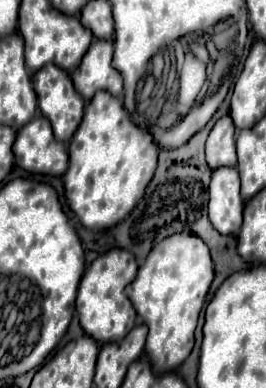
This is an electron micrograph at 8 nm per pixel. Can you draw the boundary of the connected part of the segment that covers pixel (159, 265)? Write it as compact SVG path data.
M177 232L175 236L167 236L167 240L161 240L159 244L155 244L155 248L151 248L151 252L147 254L147 260L137 270L135 280L127 286L129 300L133 302L137 314L143 318L143 322L149 326L145 352L149 356L155 372L171 372L189 356L189 352L195 344L193 332L197 326L197 318L203 308L211 280L213 280L213 262L211 262L207 244L203 240L199 240L199 236L191 236L189 232Z

